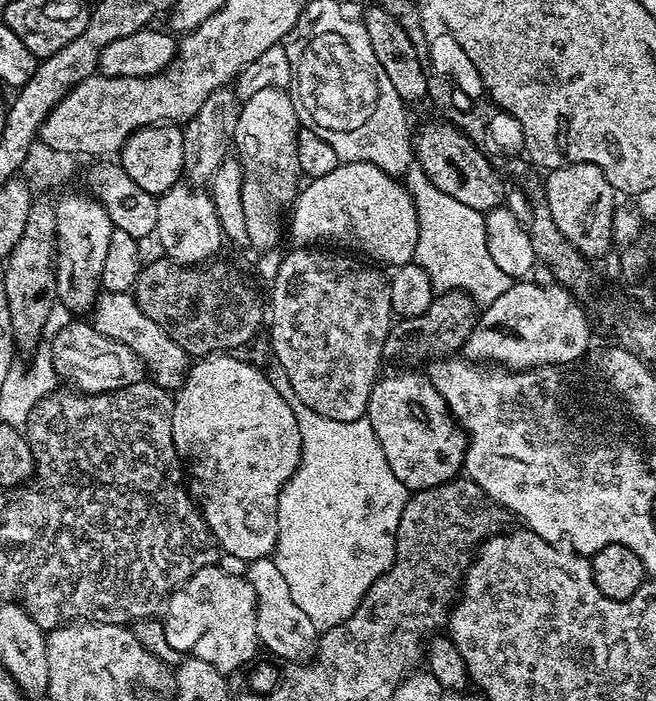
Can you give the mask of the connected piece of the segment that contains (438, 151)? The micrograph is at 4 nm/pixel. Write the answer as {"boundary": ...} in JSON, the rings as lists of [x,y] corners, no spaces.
{"boundary":[[[437,122],[438,124],[424,124],[414,136],[414,160],[425,174],[430,178],[430,182],[434,182],[434,186],[438,186],[438,190],[442,190],[442,194],[450,194],[450,198],[458,198],[458,202],[466,202],[466,206],[470,206],[474,210],[482,213],[489,213],[494,208],[499,208],[505,203],[504,201],[504,185],[506,180],[503,176],[496,172],[488,156],[484,157],[484,152],[463,135],[459,129],[452,126],[448,122]]]}

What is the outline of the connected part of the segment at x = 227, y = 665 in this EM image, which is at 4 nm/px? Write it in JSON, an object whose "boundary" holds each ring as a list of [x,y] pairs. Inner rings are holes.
{"boundary":[[[220,567],[198,570],[167,597],[163,609],[164,640],[174,651],[184,652],[180,654],[191,654],[202,658],[202,662],[210,662],[214,670],[239,673],[257,659],[256,648],[261,647],[256,595],[247,578]]]}

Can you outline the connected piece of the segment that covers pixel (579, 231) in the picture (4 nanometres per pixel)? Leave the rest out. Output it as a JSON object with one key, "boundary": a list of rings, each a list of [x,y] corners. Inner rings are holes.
{"boundary":[[[567,164],[551,169],[544,180],[554,225],[586,258],[603,258],[613,247],[611,223],[618,207],[617,193],[596,164]]]}

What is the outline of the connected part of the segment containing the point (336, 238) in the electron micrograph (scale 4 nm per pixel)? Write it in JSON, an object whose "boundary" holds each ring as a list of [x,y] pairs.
{"boundary":[[[342,162],[330,174],[308,180],[297,191],[290,220],[291,216],[292,236],[300,246],[329,240],[329,245],[391,266],[411,264],[416,255],[418,214],[412,196],[397,177],[378,170],[370,162]]]}

